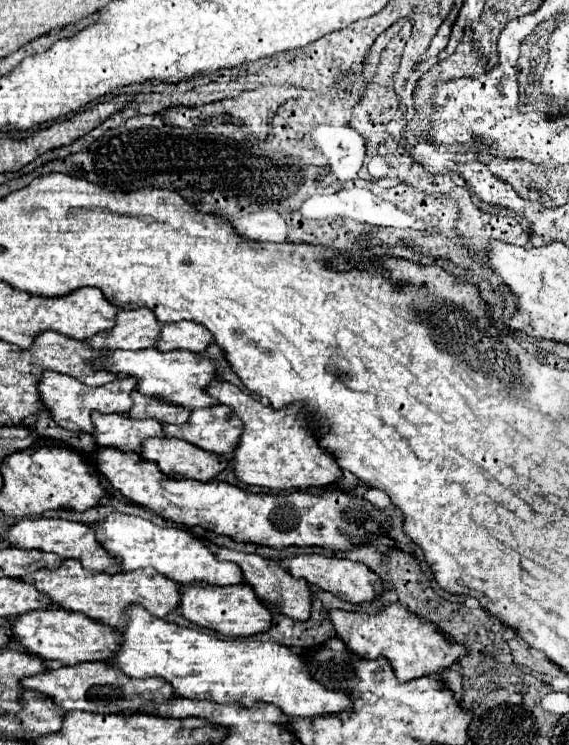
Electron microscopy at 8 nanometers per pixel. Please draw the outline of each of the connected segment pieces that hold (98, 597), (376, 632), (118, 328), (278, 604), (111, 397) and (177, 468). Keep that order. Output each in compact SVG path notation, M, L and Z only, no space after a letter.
M67 559L55 571L35 571L31 577L25 577L23 581L33 583L39 591L47 593L55 605L67 611L83 613L91 619L101 619L117 629L123 629L127 625L125 609L129 605L141 605L155 617L167 617L171 611L177 609L179 599L181 599L179 595L181 585L149 567L109 575L106 572L95 573L95 571L83 569L79 559Z
M389 605L379 613L349 613L349 611L329 611L337 635L345 645L365 659L387 657L395 675L401 681L411 681L423 675L437 675L457 663L467 655L467 649L453 639L449 639L435 623L423 623L415 613L409 613L401 605Z
M151 309L119 311L113 331L101 331L89 339L93 349L147 349L155 347L161 323Z
M221 547L217 551L217 557L221 561L233 561L239 563L243 569L243 577L245 581L255 589L259 601L271 609L277 609L277 613L285 613L287 617L293 617L297 621L307 621L309 619L309 611L311 611L311 587L305 579L295 579L287 569L281 567L279 561L271 561L259 555L249 555L249 553L241 553L241 551L233 551L227 547Z
M45 371L45 375L39 381L39 393L41 399L45 403L45 407L49 409L51 417L55 419L57 425L71 429L71 431L83 431L83 433L91 433L93 435L93 421L91 421L91 413L99 411L99 413L127 413L133 407L131 401L131 391L137 387L137 379L127 377L127 379L115 379L113 383L101 385L101 387L89 387L73 377L65 377L61 373L55 371Z
M147 439L141 455L143 459L157 463L165 475L175 479L189 477L211 481L227 467L227 459L221 455L197 449L183 439Z

